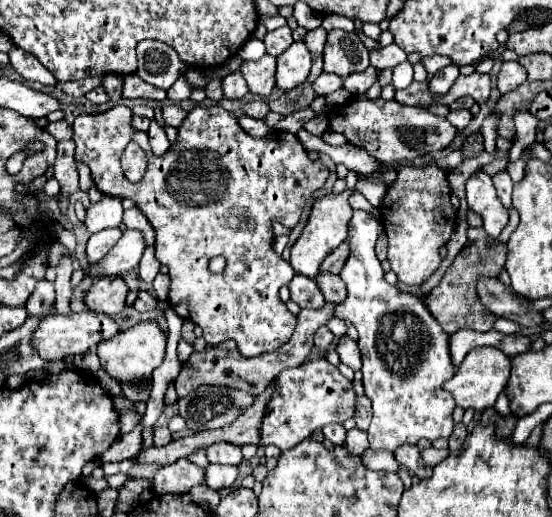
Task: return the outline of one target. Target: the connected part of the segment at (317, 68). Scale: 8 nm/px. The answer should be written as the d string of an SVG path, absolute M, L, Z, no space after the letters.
M323 26L309 30L307 36L303 38L305 46L309 48L311 56L313 56L313 68L311 74L307 78L307 82L313 82L321 72L323 72L323 46L325 46L325 38L327 38L327 30Z

